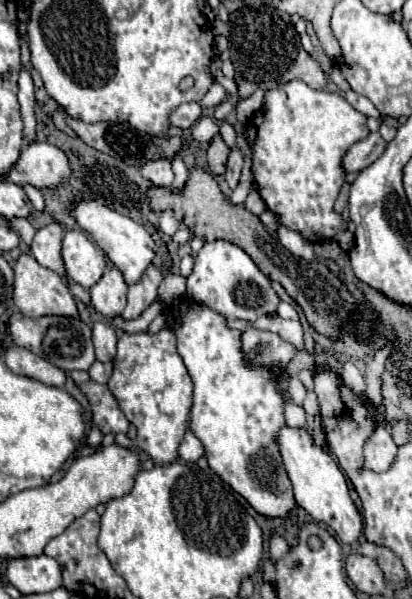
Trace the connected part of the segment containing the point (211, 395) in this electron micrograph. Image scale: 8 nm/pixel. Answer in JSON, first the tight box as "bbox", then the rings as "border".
{"bbox":[172,303,294,517],"border":[[[190,303],[184,319],[172,321],[172,331],[178,339],[178,353],[184,359],[184,365],[194,381],[194,403],[192,403],[192,421],[190,429],[204,445],[204,457],[208,459],[210,469],[220,475],[234,491],[238,491],[252,507],[264,517],[286,517],[294,507],[294,493],[290,479],[284,471],[282,457],[274,443],[276,431],[284,425],[284,405],[282,395],[276,389],[278,375],[262,367],[252,367],[242,359],[240,353],[240,331],[230,331],[224,327],[224,317],[212,309]]]}

